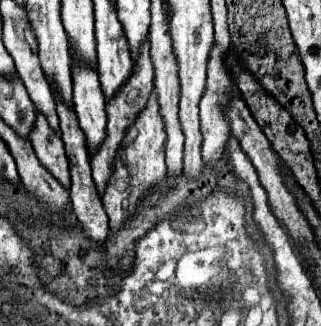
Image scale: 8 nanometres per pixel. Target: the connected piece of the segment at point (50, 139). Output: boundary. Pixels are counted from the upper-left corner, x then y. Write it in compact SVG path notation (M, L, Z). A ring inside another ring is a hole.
M37 113L37 123L29 135L29 141L35 149L41 165L45 165L45 169L49 169L49 173L53 173L53 177L57 177L57 181L61 181L61 185L65 189L69 189L69 185L71 185L69 159L67 159L63 141L59 135L53 133L53 129L47 125L47 121L41 113Z

